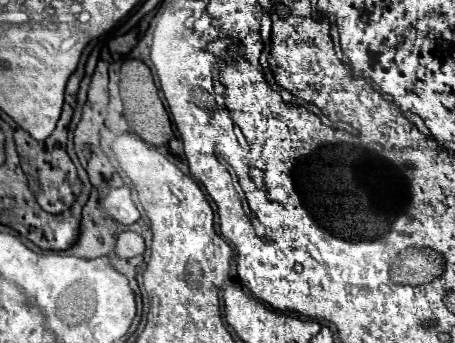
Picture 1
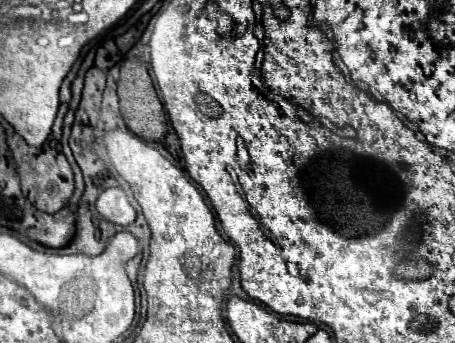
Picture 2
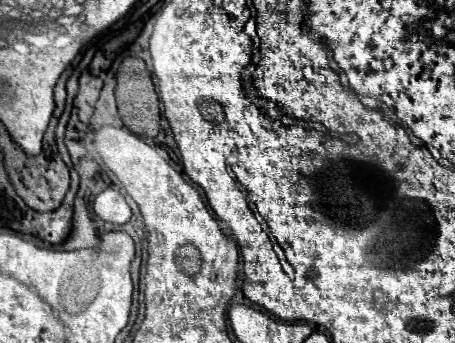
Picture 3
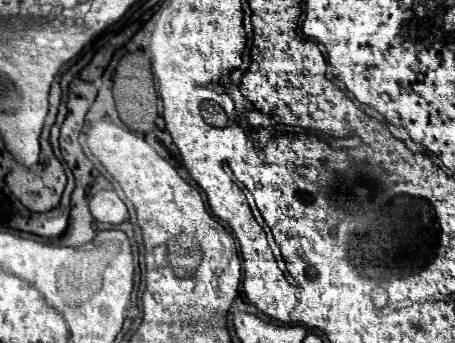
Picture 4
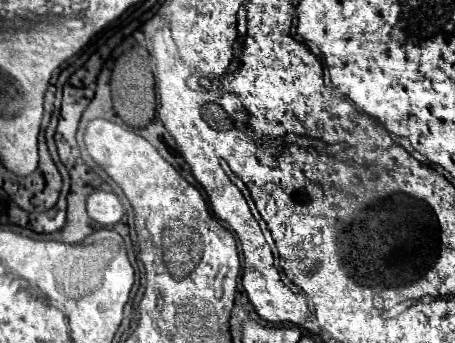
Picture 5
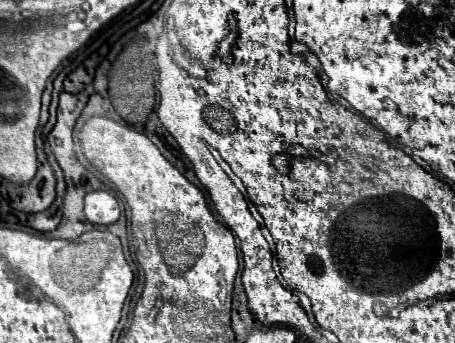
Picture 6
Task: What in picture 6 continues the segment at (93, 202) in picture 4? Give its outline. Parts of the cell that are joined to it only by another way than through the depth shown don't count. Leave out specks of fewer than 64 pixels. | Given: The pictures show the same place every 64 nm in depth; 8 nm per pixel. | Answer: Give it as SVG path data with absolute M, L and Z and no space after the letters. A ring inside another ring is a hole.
M88 192L84 196L84 216L96 226L108 226L120 218L120 204L110 192Z

